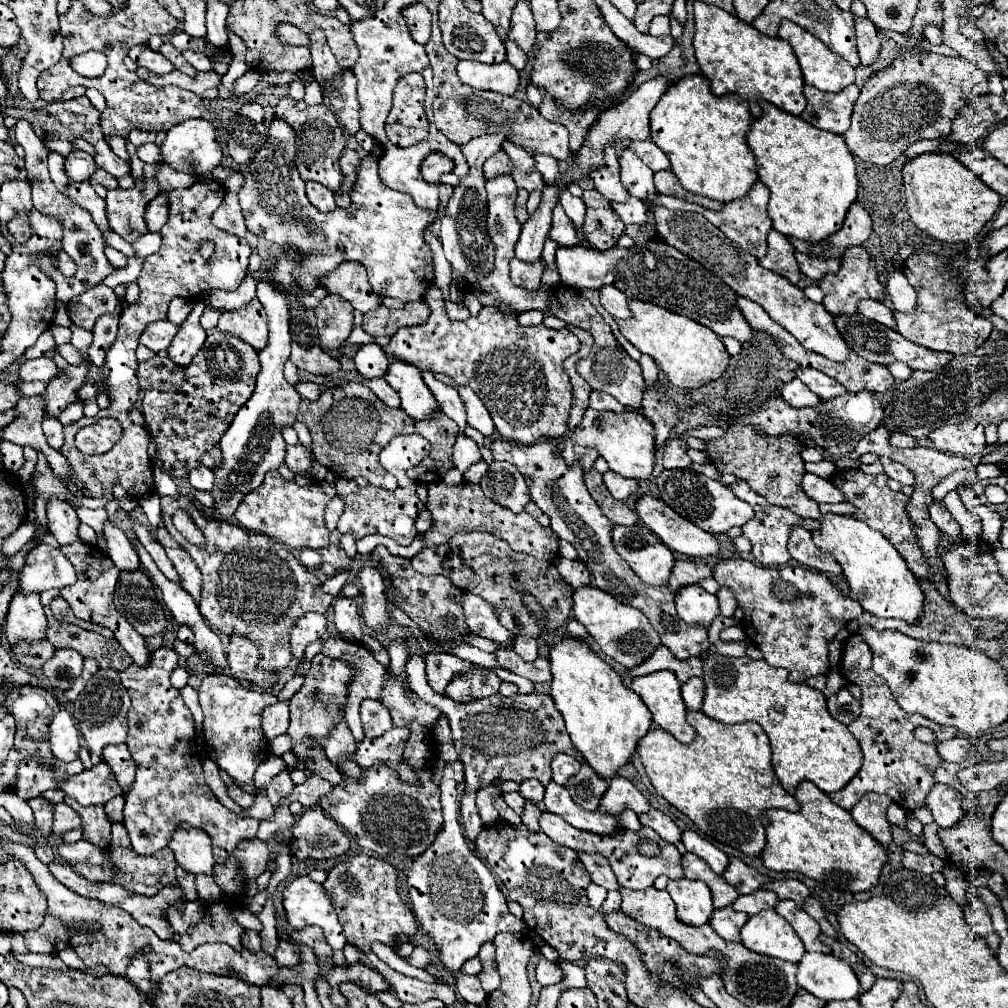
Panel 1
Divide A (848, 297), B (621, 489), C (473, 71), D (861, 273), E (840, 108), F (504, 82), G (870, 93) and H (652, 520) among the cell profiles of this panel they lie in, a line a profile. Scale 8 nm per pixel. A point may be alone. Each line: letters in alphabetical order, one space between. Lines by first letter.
A D
B
C F
E
G
H

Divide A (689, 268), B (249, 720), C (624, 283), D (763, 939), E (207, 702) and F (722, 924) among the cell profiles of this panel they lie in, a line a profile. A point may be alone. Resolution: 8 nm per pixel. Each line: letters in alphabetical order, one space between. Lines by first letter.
A C
B E
D
F

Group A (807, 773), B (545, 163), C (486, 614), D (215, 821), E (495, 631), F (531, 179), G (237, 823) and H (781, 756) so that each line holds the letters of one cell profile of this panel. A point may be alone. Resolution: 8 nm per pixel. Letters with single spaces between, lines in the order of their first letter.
A H
B
C E
D G
F

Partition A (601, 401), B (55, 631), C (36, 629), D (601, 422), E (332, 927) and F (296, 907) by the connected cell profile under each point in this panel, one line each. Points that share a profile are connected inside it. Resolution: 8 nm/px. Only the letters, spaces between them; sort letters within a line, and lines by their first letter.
A
B
C
D
E F

